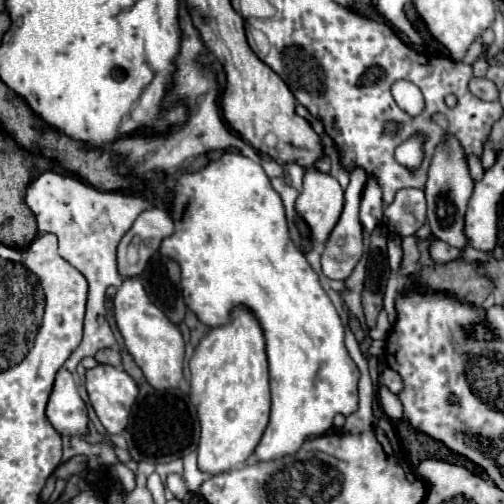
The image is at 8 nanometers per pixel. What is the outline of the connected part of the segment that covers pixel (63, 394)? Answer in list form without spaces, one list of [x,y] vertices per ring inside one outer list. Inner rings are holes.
[[[62,367],[56,375],[54,389],[50,393],[46,407],[46,417],[52,423],[52,427],[60,433],[80,435],[86,431],[88,423],[86,405],[78,395],[72,373],[66,367]]]

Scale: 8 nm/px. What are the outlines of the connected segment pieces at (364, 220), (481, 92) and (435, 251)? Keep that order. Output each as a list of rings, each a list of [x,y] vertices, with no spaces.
[[[368,177],[368,185],[364,189],[362,195],[362,203],[360,203],[360,223],[364,229],[372,231],[380,221],[382,221],[382,189],[376,181],[376,177]]]
[[[470,79],[470,93],[482,101],[496,101],[498,99],[498,89],[492,81],[488,79]]]
[[[432,237],[430,239],[430,257],[434,263],[448,263],[448,261],[454,261],[454,259],[460,259],[462,257],[462,249],[458,247],[452,247],[444,241],[440,241],[438,237]]]

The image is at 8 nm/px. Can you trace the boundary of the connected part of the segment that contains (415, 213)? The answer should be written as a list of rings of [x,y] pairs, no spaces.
[[[400,189],[396,193],[396,199],[384,209],[384,223],[388,223],[388,227],[396,231],[400,237],[416,233],[424,221],[426,221],[426,199],[422,189]]]

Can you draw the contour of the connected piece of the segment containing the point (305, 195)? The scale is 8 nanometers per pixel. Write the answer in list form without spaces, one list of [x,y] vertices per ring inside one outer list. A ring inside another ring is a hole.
[[[314,167],[306,169],[304,191],[296,199],[296,213],[302,215],[302,219],[308,223],[310,233],[312,233],[312,239],[316,243],[322,243],[324,245],[328,241],[328,235],[332,233],[332,227],[338,223],[342,209],[344,209],[344,191],[340,189],[338,181],[334,177],[330,177],[330,175],[318,173]]]

